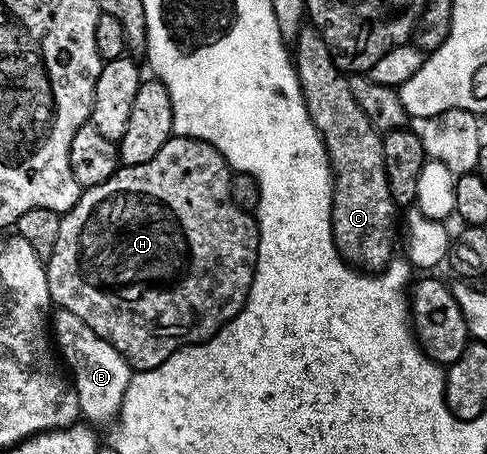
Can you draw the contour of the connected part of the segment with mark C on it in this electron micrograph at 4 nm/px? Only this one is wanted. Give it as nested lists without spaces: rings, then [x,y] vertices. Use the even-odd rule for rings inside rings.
[[[311,24],[302,25],[294,40],[294,65],[308,115],[324,141],[332,168],[334,244],[349,266],[365,272],[383,271],[398,250],[398,207],[386,184],[381,131],[375,130],[366,120],[366,112],[358,108],[348,78],[336,67],[326,40]]]

